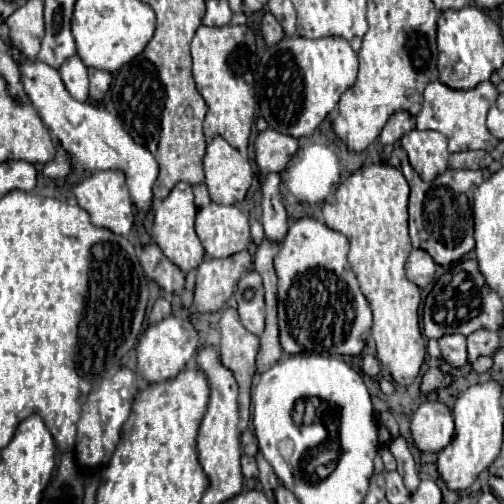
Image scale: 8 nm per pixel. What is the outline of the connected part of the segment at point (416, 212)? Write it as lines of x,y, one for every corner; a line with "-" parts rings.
395,146
391,156
395,158
395,166
401,168
401,172
405,174
411,186
411,200
419,200
419,204
409,206
409,234
411,234
413,246
429,252
431,258
441,266
449,266
451,262
457,262
461,256
471,252
475,248
471,198
473,198
473,190
491,176
489,170
487,168
485,170
447,168
433,182
423,182
417,176
417,172
409,166
401,146

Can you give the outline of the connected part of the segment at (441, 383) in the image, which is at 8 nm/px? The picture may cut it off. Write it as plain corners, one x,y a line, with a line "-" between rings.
429,368
423,374
423,382
421,382
421,394
431,394
435,390
441,390
445,386
449,386
453,382
453,376
443,372
441,368

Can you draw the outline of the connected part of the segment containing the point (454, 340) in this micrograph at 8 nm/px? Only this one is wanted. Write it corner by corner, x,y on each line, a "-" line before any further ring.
447,334
439,338
441,356
451,366
459,368
467,362
467,348
465,348
465,336
463,334

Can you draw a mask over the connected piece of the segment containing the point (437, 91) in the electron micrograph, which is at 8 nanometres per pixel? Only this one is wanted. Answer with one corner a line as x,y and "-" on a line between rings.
433,80
427,84
423,92
423,108
417,114
417,128
419,130
437,130
449,142
449,152
465,152
465,150
485,150
491,152
497,146
497,138
485,126
485,118
489,108
497,100
497,88
491,80
477,84
471,90
455,90
443,84
441,80

